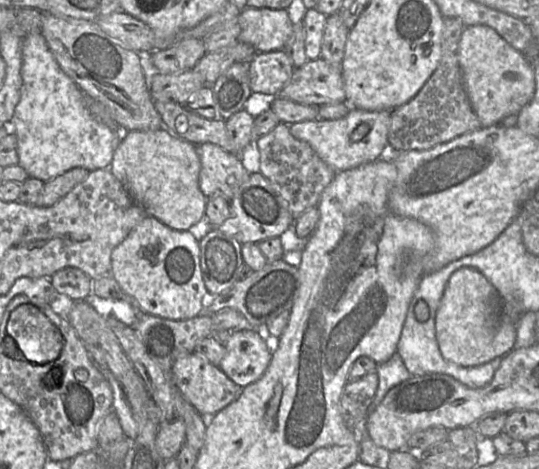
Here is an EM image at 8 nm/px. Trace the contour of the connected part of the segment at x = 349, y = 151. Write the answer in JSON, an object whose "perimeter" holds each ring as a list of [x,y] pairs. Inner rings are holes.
{"perimeter":[[[351,107],[346,116],[340,119],[315,119],[296,122],[289,125],[293,137],[308,143],[317,155],[335,172],[349,170],[362,164],[375,161],[388,146],[388,131],[391,111],[366,111]],[[362,123],[369,126],[369,131],[360,141],[352,141],[351,134]]]}

